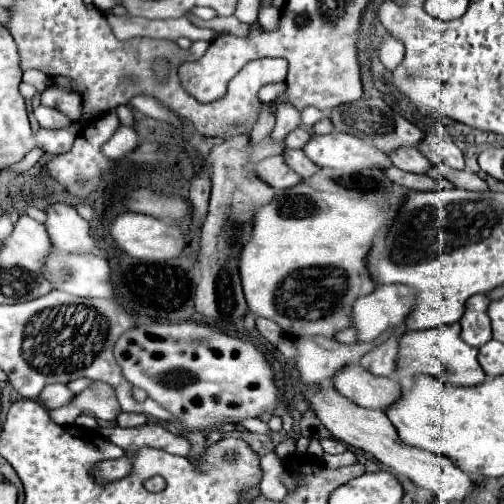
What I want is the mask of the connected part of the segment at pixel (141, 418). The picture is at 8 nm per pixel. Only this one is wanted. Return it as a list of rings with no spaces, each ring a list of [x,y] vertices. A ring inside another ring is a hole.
[[[121,412],[116,419],[117,424],[121,427],[136,427],[147,421],[146,415],[133,412]]]

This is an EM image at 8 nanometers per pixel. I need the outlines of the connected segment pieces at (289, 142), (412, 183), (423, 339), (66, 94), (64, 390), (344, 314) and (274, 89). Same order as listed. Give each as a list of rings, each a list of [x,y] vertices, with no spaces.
[[[296,128],[286,136],[286,146],[288,148],[302,148],[310,140],[310,134],[304,128]]]
[[[394,166],[386,168],[386,174],[392,182],[398,182],[400,186],[404,188],[410,188],[410,190],[444,190],[444,188],[454,188],[452,182],[448,182],[446,178],[430,178],[428,174],[410,174],[410,172],[404,172],[404,170],[398,170]]]
[[[436,326],[430,330],[410,330],[400,336],[400,348],[396,356],[396,378],[404,390],[412,388],[412,376],[428,374],[450,386],[478,386],[486,380],[482,366],[478,364],[478,350],[468,346],[460,338],[460,326]]]
[[[50,86],[40,94],[40,102],[44,106],[50,106],[50,108],[64,112],[72,120],[80,120],[82,98],[80,98],[80,94],[76,94],[72,90],[66,90],[66,88],[60,88],[60,86]]]
[[[50,384],[50,386],[46,386],[46,390],[42,390],[38,400],[48,410],[52,410],[52,408],[58,408],[58,406],[66,406],[68,402],[72,402],[74,396],[76,394],[68,386],[64,386],[64,384]]]
[[[308,184],[278,190],[270,204],[258,208],[252,240],[242,248],[240,274],[248,308],[256,316],[278,322],[286,336],[334,338],[334,334],[352,326],[350,312],[354,302],[376,288],[368,274],[366,258],[382,220],[382,210],[364,200],[350,200],[346,196],[328,192],[318,192],[318,196],[314,196],[314,188]]]
[[[285,83],[268,84],[260,89],[258,96],[261,102],[270,103],[284,93],[285,89]]]

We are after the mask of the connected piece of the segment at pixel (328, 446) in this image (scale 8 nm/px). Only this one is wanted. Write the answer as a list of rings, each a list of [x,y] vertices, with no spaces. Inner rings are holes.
[[[320,439],[320,443],[325,453],[336,455],[341,454],[347,450],[347,447],[344,443],[334,439]]]

